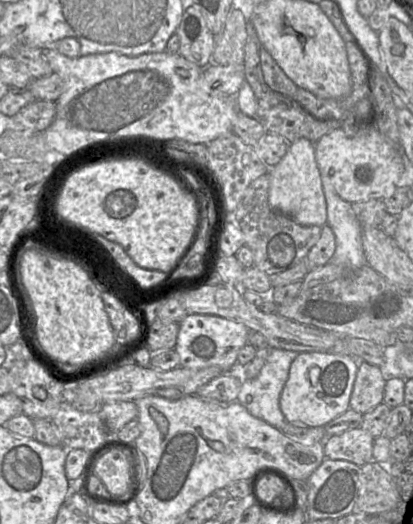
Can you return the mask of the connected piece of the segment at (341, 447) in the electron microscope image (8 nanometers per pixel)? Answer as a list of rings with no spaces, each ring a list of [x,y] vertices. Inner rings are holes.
[[[362,428],[351,429],[334,435],[324,442],[326,458],[342,460],[362,466],[374,462],[374,437]]]

